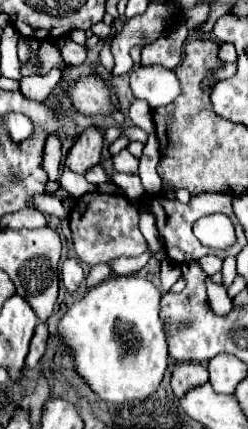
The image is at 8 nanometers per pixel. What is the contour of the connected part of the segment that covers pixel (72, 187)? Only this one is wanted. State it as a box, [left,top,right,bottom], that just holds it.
[59,166,95,198]

